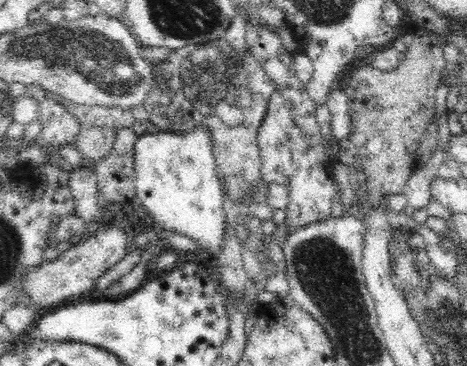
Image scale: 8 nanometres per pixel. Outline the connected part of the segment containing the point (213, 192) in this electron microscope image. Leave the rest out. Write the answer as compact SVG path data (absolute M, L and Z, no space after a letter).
M204 125L176 135L140 130L134 144L136 173L135 213L159 231L170 230L194 240L213 258L222 250L226 236L226 215L221 182L215 171L210 131Z

